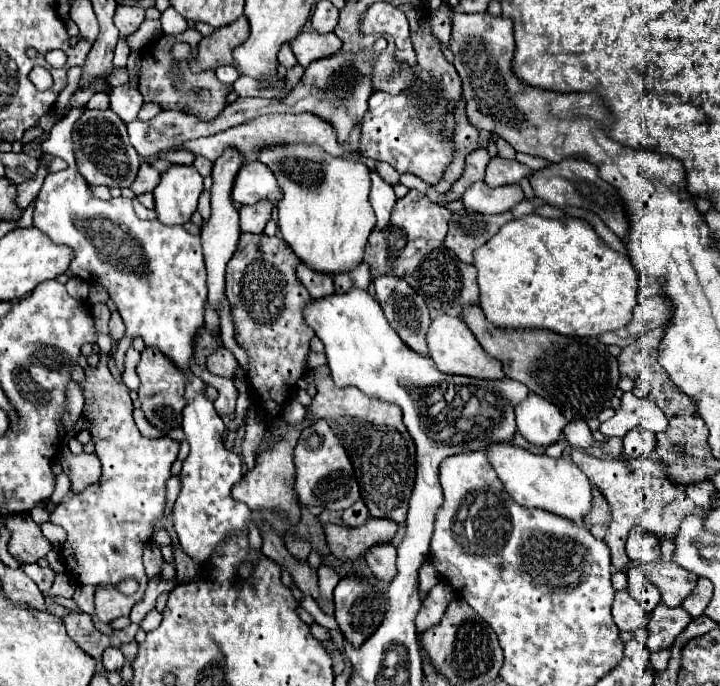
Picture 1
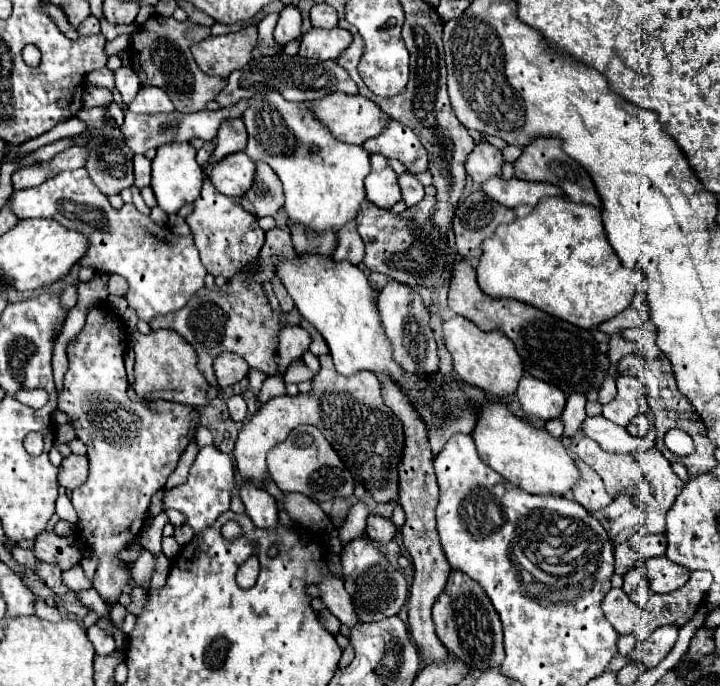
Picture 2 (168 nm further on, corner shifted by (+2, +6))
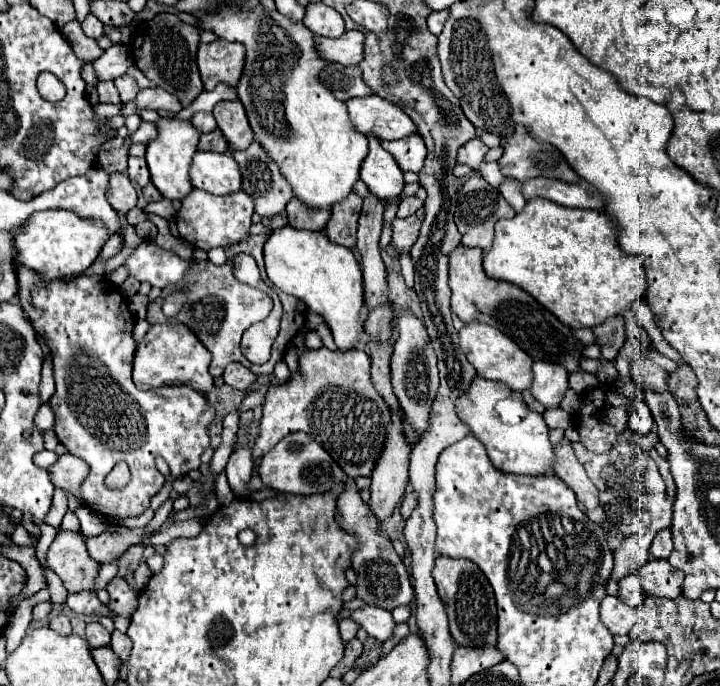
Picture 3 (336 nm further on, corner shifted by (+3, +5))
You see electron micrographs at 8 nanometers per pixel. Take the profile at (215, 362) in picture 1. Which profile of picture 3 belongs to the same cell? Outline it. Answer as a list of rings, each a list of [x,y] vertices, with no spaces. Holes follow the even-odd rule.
[[[240,363],[228,365],[222,377],[224,377],[224,381],[226,381],[230,387],[240,389],[240,391],[246,391],[246,389],[254,383],[254,379],[256,379],[256,375],[254,375],[250,369],[246,369],[244,365],[240,365]]]

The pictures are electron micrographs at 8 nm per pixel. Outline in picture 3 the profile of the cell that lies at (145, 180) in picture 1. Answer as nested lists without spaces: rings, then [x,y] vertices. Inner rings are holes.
[[[130,157],[128,159],[128,177],[130,177],[132,183],[138,183],[140,187],[146,187],[150,183],[150,173],[148,173],[146,159]]]

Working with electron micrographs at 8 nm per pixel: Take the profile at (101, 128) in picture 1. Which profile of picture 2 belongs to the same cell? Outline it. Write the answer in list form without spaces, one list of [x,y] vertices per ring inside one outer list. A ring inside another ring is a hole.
[[[81,108],[77,114],[79,120],[87,124],[87,130],[83,132],[87,144],[87,162],[85,168],[89,172],[89,178],[103,194],[119,194],[123,188],[133,186],[133,152],[129,150],[121,128],[115,124],[115,120],[109,116],[107,108]]]

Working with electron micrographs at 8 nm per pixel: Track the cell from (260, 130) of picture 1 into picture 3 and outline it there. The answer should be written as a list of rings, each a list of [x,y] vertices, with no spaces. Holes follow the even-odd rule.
[[[378,95],[354,97],[346,105],[354,127],[364,135],[376,133],[380,139],[402,139],[418,131],[396,103],[384,101]]]

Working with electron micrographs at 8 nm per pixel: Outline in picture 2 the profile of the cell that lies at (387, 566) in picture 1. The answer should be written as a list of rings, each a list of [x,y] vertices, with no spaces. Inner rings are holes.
[[[369,516],[367,518],[367,536],[371,540],[375,540],[375,544],[385,546],[393,540],[395,536],[395,526],[391,524],[391,520],[387,518],[379,518],[379,516]]]

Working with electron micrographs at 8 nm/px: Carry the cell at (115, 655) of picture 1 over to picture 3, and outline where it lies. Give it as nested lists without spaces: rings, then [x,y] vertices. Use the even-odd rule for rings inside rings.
[[[96,621],[86,625],[86,641],[90,643],[90,647],[104,647],[110,643],[110,633]]]

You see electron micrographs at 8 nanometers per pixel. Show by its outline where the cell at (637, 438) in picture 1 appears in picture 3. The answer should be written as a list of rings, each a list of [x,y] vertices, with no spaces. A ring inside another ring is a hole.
[[[638,395],[632,405],[630,405],[630,427],[640,433],[640,435],[646,435],[650,429],[652,429],[654,421],[652,421],[652,413],[646,405],[646,401]]]

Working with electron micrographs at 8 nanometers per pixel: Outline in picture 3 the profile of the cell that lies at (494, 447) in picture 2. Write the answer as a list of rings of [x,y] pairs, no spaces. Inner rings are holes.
[[[474,377],[472,387],[456,399],[458,417],[470,427],[470,431],[484,443],[496,469],[506,473],[554,473],[554,447],[548,441],[548,427],[540,413],[528,409],[522,395],[510,391],[504,383]]]

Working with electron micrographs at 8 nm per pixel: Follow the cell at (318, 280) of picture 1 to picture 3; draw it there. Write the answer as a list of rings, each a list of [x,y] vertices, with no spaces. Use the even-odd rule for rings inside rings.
[[[292,197],[286,205],[286,213],[290,219],[290,225],[296,229],[312,229],[312,231],[322,231],[326,227],[326,221],[330,217],[330,207],[326,209],[312,209]]]

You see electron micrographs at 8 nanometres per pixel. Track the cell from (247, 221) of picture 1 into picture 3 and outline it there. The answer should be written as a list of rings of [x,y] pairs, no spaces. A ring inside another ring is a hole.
[[[252,141],[248,149],[234,151],[234,159],[242,171],[242,191],[254,199],[256,213],[260,217],[282,213],[292,199],[292,189],[264,147]]]

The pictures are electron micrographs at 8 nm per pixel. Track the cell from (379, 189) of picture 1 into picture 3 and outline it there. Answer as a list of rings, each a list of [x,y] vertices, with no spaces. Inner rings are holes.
[[[374,133],[368,135],[368,141],[370,141],[370,151],[362,161],[360,179],[380,199],[400,195],[404,187],[404,179],[402,179],[404,173],[398,169],[396,159],[386,149],[382,149]]]

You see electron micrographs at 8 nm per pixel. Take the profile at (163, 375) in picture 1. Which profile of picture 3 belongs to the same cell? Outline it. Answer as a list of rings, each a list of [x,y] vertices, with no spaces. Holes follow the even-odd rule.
[[[178,323],[170,325],[152,325],[146,337],[138,343],[134,355],[134,383],[138,389],[156,389],[164,385],[190,385],[192,389],[208,393],[212,389],[212,375],[208,373],[210,351],[202,345],[196,335]]]

